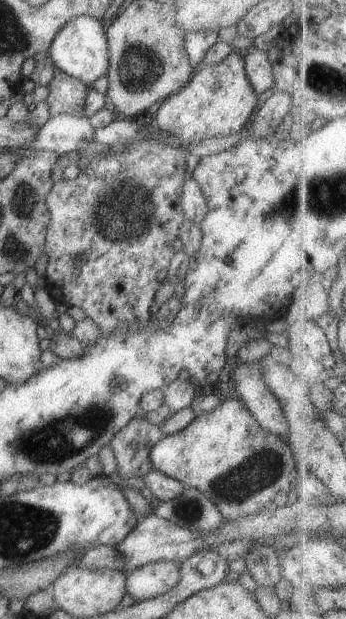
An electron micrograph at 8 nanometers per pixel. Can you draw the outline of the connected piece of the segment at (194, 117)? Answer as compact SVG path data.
M233 50L218 64L197 68L179 93L164 100L153 122L164 132L190 142L239 134L261 101L247 77L245 66L243 52Z

